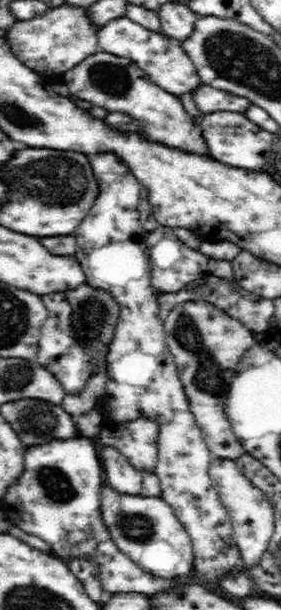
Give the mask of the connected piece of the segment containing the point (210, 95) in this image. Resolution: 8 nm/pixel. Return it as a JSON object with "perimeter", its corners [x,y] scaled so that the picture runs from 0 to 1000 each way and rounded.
{"perimeter":[[[715,138],[683,149],[687,162],[712,184],[751,187],[769,182],[847,182],[868,185],[890,175],[890,166],[868,159],[765,146],[747,139]]]}

